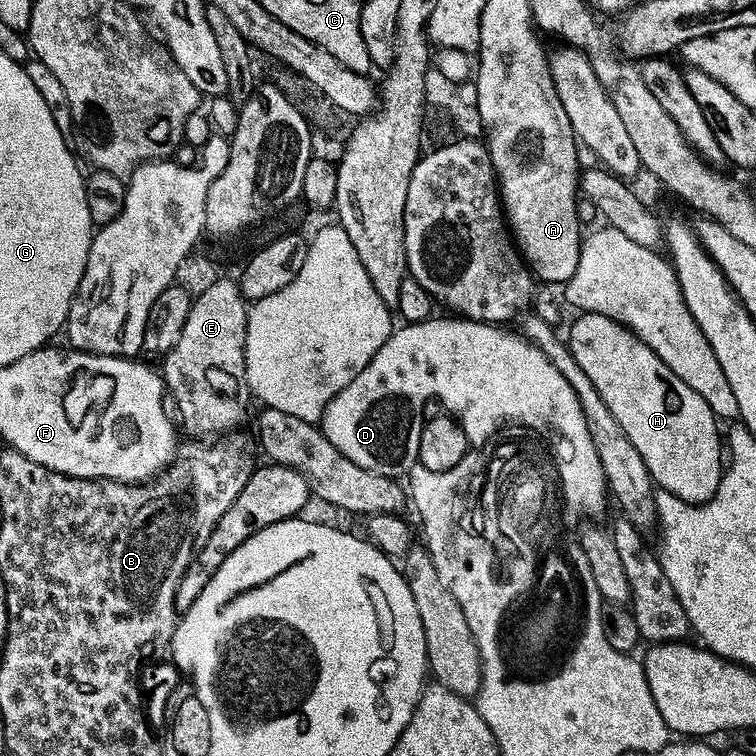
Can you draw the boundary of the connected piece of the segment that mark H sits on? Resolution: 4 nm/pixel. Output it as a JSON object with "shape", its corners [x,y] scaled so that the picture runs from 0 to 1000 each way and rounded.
{"shape":[[[774,413],[763,419],[751,444],[749,443],[751,462],[757,466],[759,479],[765,481],[770,495],[775,495],[775,500],[780,500],[786,516],[791,516],[796,532],[802,532],[802,542],[807,542],[807,548],[815,554],[817,563],[828,574],[828,579],[833,579],[839,595],[844,595],[849,611],[857,618],[857,626],[862,628],[864,642],[869,647],[880,646],[885,657],[906,661],[909,667],[930,667],[947,652],[947,644],[955,628],[955,577],[954,573],[952,577],[947,573],[950,553],[939,542],[939,537],[934,537],[934,526],[929,526],[929,521],[918,521],[918,516],[913,516],[913,511],[907,511],[907,505],[902,505],[902,500],[897,500],[894,491],[886,484],[881,484],[876,479],[876,474],[870,474],[870,468],[865,468],[865,463],[860,463],[860,458],[851,455],[831,434],[824,434],[817,426],[812,426],[808,418],[798,418],[790,413]]]}

